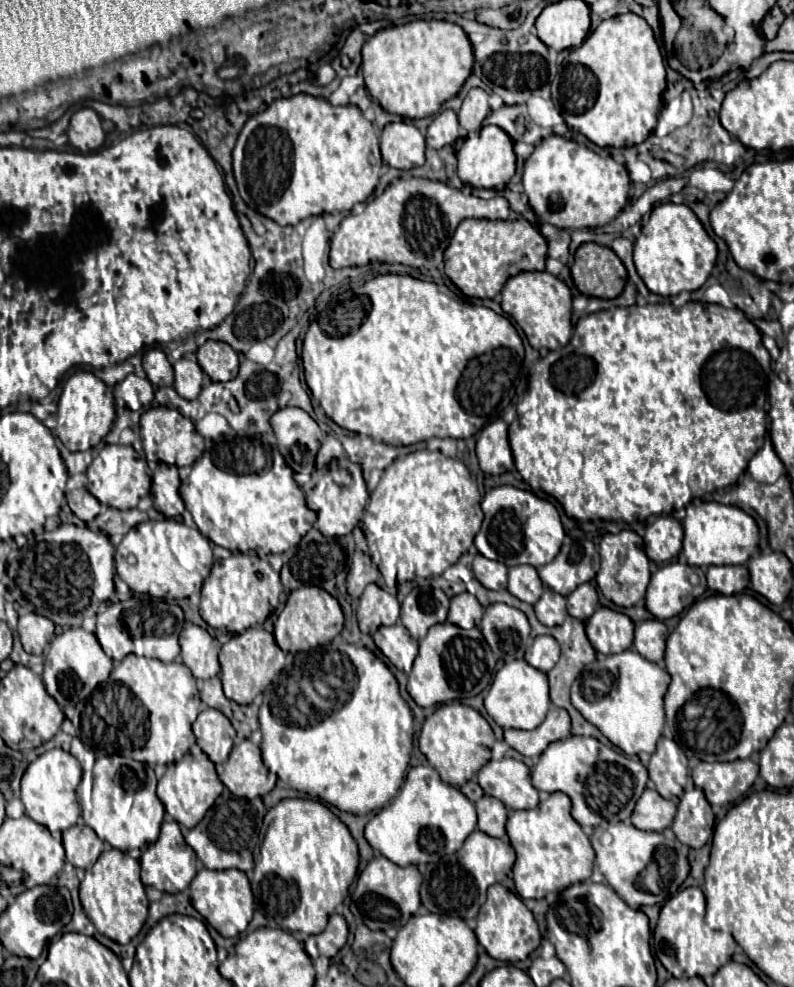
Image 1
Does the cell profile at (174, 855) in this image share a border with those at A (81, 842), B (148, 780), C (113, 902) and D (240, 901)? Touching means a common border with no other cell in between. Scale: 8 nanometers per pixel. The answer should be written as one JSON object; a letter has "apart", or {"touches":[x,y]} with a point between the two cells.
{"A":"apart","B":{"touches":[158,835]},"C":{"touches":[140,873]},"D":{"touches":[193,877]}}

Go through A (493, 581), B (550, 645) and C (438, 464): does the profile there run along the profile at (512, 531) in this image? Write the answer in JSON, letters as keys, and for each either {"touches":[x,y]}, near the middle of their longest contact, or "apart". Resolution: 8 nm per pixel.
{"A":{"touches":[492,559]},"B":"apart","C":{"touches":[481,521]}}

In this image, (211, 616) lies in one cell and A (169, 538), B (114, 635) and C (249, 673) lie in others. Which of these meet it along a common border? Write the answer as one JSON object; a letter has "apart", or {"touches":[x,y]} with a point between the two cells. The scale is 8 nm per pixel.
{"A":{"touches":[211,567]},"B":"apart","C":{"touches":[245,629]}}

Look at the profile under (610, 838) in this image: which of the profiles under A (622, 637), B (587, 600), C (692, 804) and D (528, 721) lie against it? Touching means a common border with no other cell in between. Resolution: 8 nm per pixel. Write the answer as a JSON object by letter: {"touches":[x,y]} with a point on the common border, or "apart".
{"A":"apart","B":"apart","C":{"touches":[679,841]},"D":"apart"}

